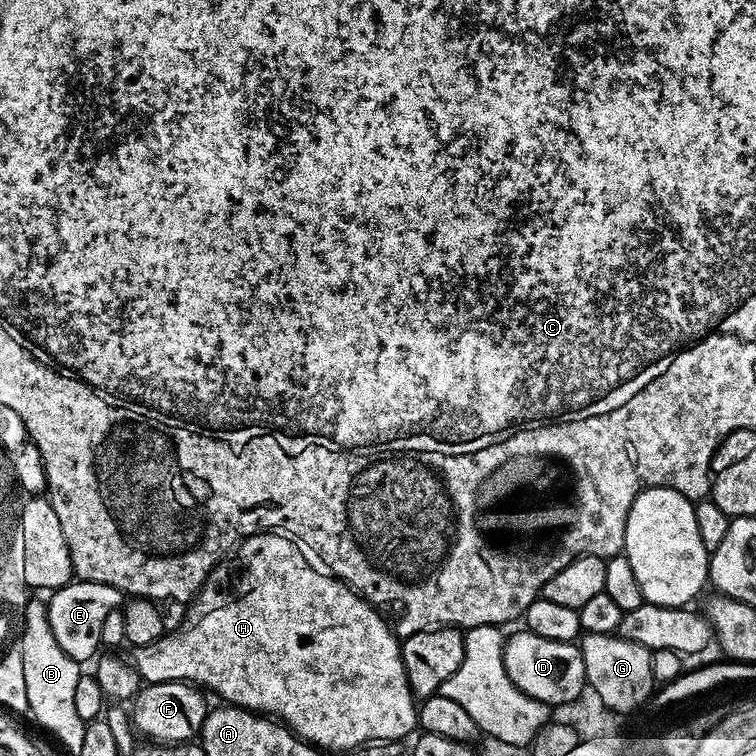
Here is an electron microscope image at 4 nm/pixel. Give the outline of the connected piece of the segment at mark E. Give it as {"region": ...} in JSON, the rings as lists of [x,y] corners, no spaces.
{"region":[[[76,580],[71,584],[55,589],[47,597],[48,621],[54,630],[54,638],[70,658],[77,662],[91,661],[97,655],[96,648],[101,647],[100,635],[102,622],[106,622],[106,614],[117,611],[122,604],[122,594],[114,586],[106,586],[89,580]]]}

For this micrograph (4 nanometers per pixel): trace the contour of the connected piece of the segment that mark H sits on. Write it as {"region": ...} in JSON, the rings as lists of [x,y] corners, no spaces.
{"region":[[[276,530],[257,532],[255,536],[244,537],[234,554],[217,564],[216,569],[208,575],[208,581],[196,593],[196,599],[187,605],[188,617],[184,620],[184,628],[178,629],[177,632],[169,631],[162,639],[153,644],[131,647],[128,659],[140,671],[140,678],[144,684],[174,682],[175,680],[195,682],[200,686],[209,684],[221,696],[221,701],[238,708],[249,709],[257,714],[271,714],[283,721],[301,740],[307,741],[320,750],[326,750],[326,748],[332,752],[340,752],[343,748],[355,750],[373,742],[403,741],[404,736],[410,735],[409,737],[411,737],[413,735],[412,727],[415,729],[418,724],[418,704],[408,685],[400,653],[401,641],[398,639],[393,625],[373,605],[363,600],[359,592],[355,592],[349,584],[337,580],[331,574],[325,574],[319,567],[317,567],[318,569],[311,568],[303,554],[305,555],[301,545],[295,539]]]}

